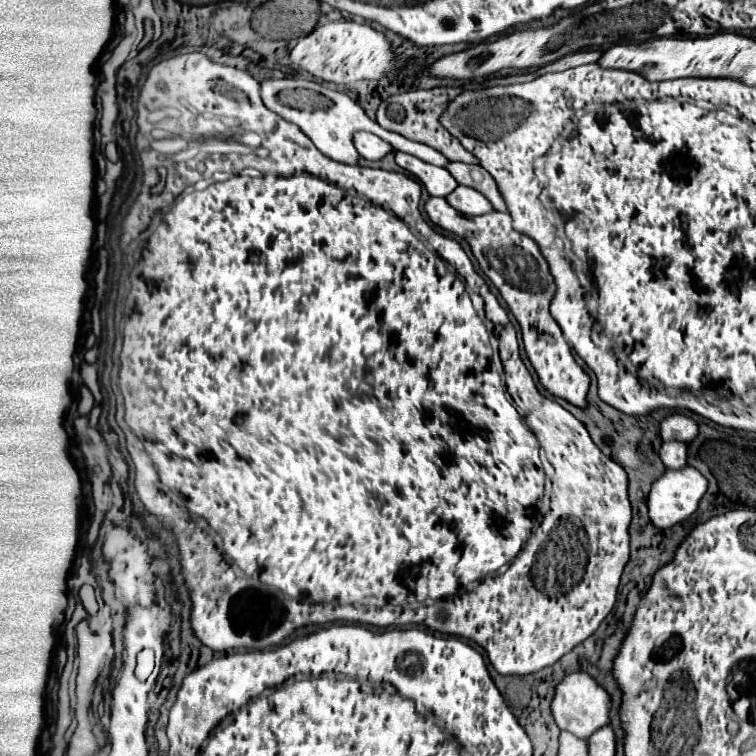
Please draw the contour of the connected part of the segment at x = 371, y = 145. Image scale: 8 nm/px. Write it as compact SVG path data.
M365 131L355 133L353 135L353 143L355 143L357 153L361 157L369 159L369 161L379 161L379 159L383 159L391 151L391 147L383 139L379 139L373 133L365 133Z

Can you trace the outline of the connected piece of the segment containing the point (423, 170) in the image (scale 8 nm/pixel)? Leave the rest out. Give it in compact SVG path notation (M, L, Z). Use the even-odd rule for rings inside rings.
M401 151L395 153L395 163L401 169L409 171L413 177L417 177L421 185L427 189L427 193L433 197L445 197L447 193L451 193L451 189L455 189L455 179L449 177L449 173L443 167L419 161L417 157L411 157Z

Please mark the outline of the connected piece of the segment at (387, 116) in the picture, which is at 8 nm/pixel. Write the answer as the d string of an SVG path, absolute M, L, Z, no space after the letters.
M435 87L435 89L427 89L427 91L415 89L415 91L405 91L405 93L399 93L399 95L391 95L379 105L377 123L387 131L399 133L399 135L403 135L411 141L419 141L419 143L425 143L425 145L437 149L439 153L443 153L451 161L475 163L475 157L471 157L471 153L461 149L461 145L437 121L439 113L447 107L447 101L451 97L455 97L459 91L461 89L457 89L457 87Z

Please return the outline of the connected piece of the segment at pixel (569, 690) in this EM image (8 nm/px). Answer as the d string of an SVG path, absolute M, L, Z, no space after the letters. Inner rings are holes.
M585 671L569 673L555 685L555 695L551 699L551 715L559 729L569 731L579 739L587 739L595 729L609 723L609 695Z

